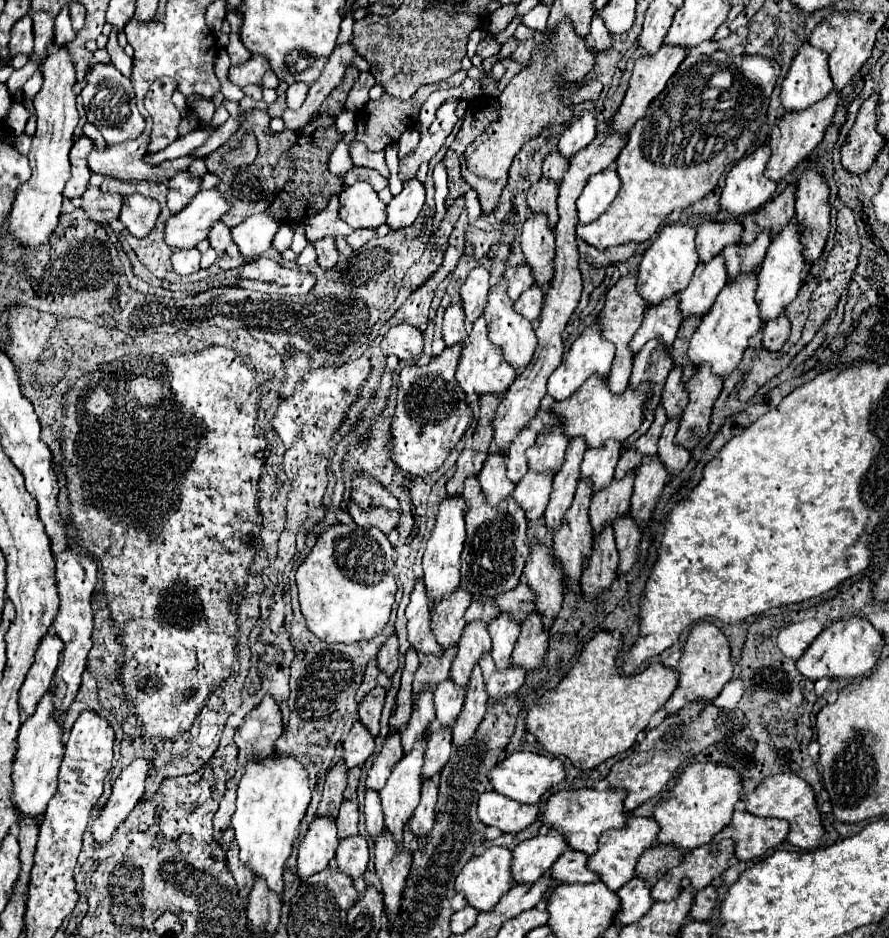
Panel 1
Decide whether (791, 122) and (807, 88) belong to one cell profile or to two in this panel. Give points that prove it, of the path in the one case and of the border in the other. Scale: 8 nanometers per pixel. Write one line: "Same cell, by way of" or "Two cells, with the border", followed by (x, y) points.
Two cells, with the border (785, 112), (806, 112), (806, 109), (809, 109), (812, 105), (817, 104), (818, 101), (825, 100), (825, 98), (828, 98), (833, 92), (835, 92)

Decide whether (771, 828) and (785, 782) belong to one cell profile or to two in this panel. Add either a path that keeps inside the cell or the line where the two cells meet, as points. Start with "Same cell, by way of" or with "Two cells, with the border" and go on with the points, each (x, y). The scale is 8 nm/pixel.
Two cells, with the border (746, 810), (752, 815), (758, 815), (758, 817), (785, 819), (790, 823), (787, 841)

